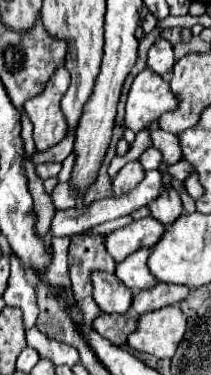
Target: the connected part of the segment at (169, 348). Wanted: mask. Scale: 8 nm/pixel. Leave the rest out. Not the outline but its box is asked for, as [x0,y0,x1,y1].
[127,306,187,358]

